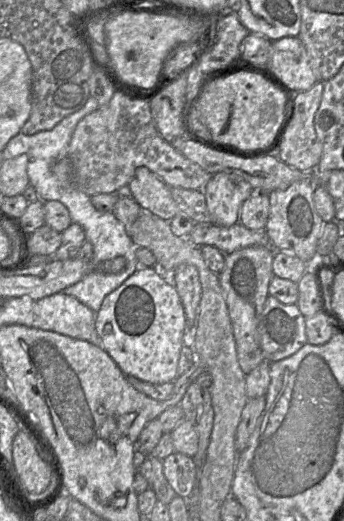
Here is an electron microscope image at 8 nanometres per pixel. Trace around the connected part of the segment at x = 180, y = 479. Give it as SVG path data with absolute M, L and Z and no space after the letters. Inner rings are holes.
M174 452L163 460L163 470L176 494L188 498L197 484L197 466L194 458Z

